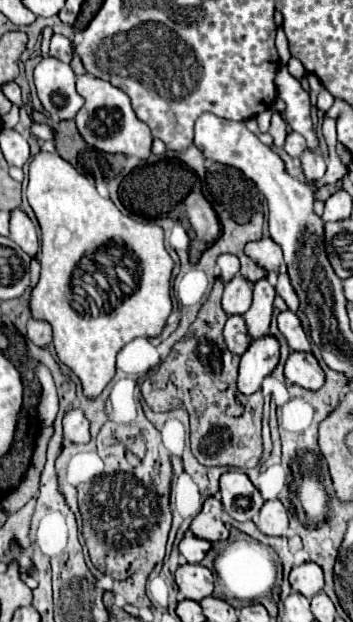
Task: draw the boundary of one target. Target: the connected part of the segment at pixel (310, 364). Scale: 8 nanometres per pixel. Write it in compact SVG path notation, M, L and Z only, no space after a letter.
M291 352L285 362L285 378L305 390L319 390L325 382L325 374L313 354Z

